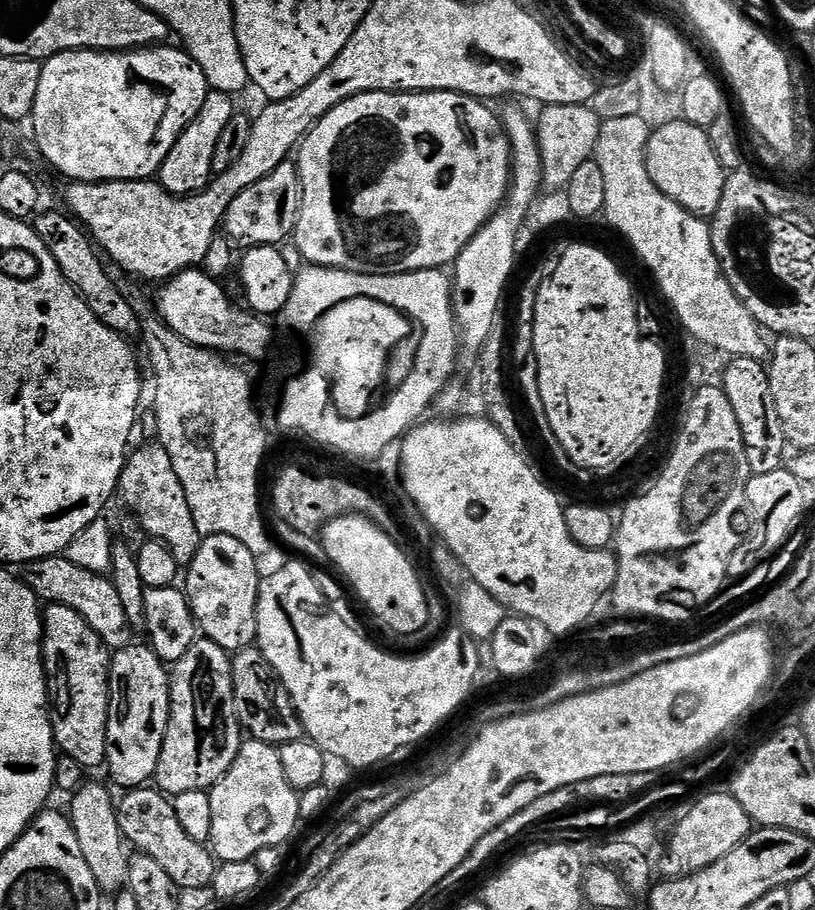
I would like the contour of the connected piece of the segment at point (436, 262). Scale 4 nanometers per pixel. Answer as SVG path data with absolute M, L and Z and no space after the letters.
M359 92L354 98L350 98L338 106L334 106L334 110L330 110L312 127L312 131L304 137L298 148L298 153L300 152L298 167L300 170L300 181L304 187L304 197L302 198L300 217L296 223L294 241L296 248L304 255L305 261L309 265L318 268L341 268L347 272L374 274L375 276L381 276L382 274L402 274L403 272L413 272L414 270L426 270L427 268L443 269L445 266L455 265L457 258L462 254L465 246L475 238L478 230L482 230L482 226L500 209L500 205L504 203L504 198L508 194L508 186L512 178L512 151L510 150L508 135L504 132L503 119L497 113L495 116L488 108L491 107L485 101L478 100L475 96L464 96L460 92Z

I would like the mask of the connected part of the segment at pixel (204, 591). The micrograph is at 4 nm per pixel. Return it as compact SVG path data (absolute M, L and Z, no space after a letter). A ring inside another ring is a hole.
M218 534L201 539L198 554L186 568L186 595L199 631L230 654L241 652L243 648L250 648L256 644L256 611L262 579L262 571L260 572L256 564L259 564L258 557L246 550L246 546L238 542L238 538Z

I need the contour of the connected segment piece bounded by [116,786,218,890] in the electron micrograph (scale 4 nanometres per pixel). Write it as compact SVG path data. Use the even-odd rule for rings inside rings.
M152 786L133 788L123 793L116 805L118 826L129 845L136 847L135 851L141 856L154 858L166 874L170 874L173 885L183 890L207 889L211 885L217 857L210 851L208 844L199 844L182 830L178 823L178 814L174 814L172 800L163 792Z

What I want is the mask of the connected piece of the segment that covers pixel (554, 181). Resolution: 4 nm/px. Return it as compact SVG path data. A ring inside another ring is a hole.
M547 105L541 112L536 129L539 152L542 154L542 186L548 192L563 191L568 186L571 175L595 155L602 121L589 105Z

